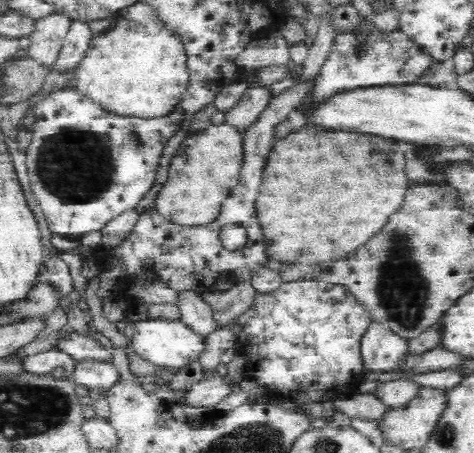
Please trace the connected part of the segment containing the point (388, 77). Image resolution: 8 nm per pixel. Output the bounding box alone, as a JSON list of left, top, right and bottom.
[292,22,458,121]

